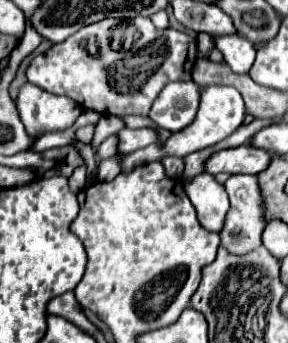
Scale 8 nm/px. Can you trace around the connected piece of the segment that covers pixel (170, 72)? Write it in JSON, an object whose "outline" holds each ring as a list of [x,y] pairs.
{"outline":[[[130,18],[130,20],[100,20],[96,24],[80,28],[76,34],[64,42],[54,44],[44,54],[34,56],[26,68],[26,78],[30,84],[36,84],[42,90],[52,94],[64,94],[82,104],[86,110],[98,110],[102,114],[136,114],[148,116],[152,102],[160,90],[174,80],[192,80],[192,66],[196,62],[196,40],[174,28],[154,28],[150,18]]]}

